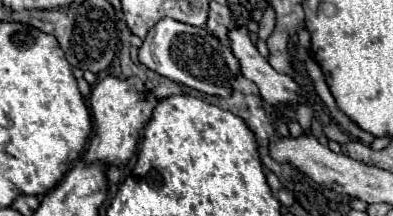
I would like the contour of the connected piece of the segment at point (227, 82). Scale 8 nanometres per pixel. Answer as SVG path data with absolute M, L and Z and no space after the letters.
M160 19L152 31L146 35L138 59L142 65L152 69L154 73L172 79L176 83L182 83L190 89L196 89L200 93L216 95L216 97L230 97L232 95L232 83L240 75L240 63L234 57L228 43L220 43L218 37L214 37L204 27L192 27L186 23L178 23L174 19Z

